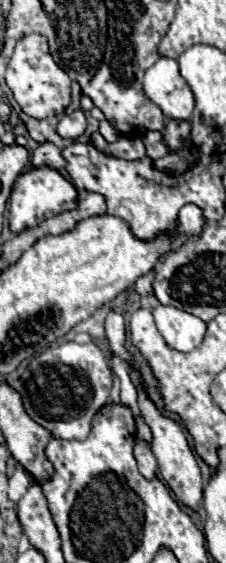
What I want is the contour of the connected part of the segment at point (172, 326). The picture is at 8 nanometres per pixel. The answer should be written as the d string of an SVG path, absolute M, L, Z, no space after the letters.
M173 306L153 308L153 318L167 346L179 352L191 352L197 348L207 332L207 324L201 318Z

